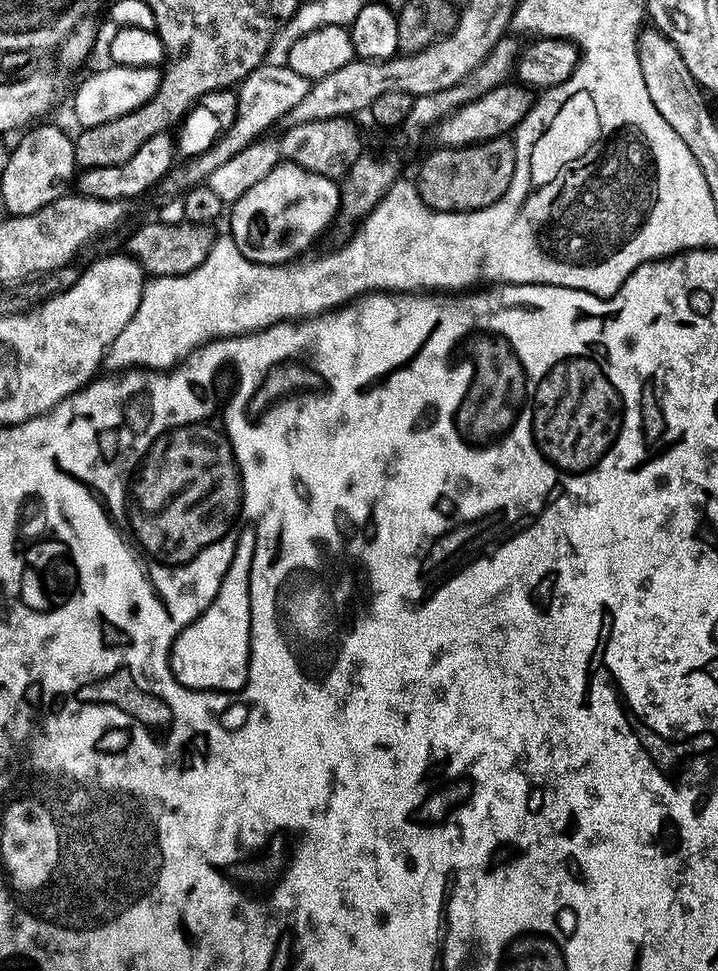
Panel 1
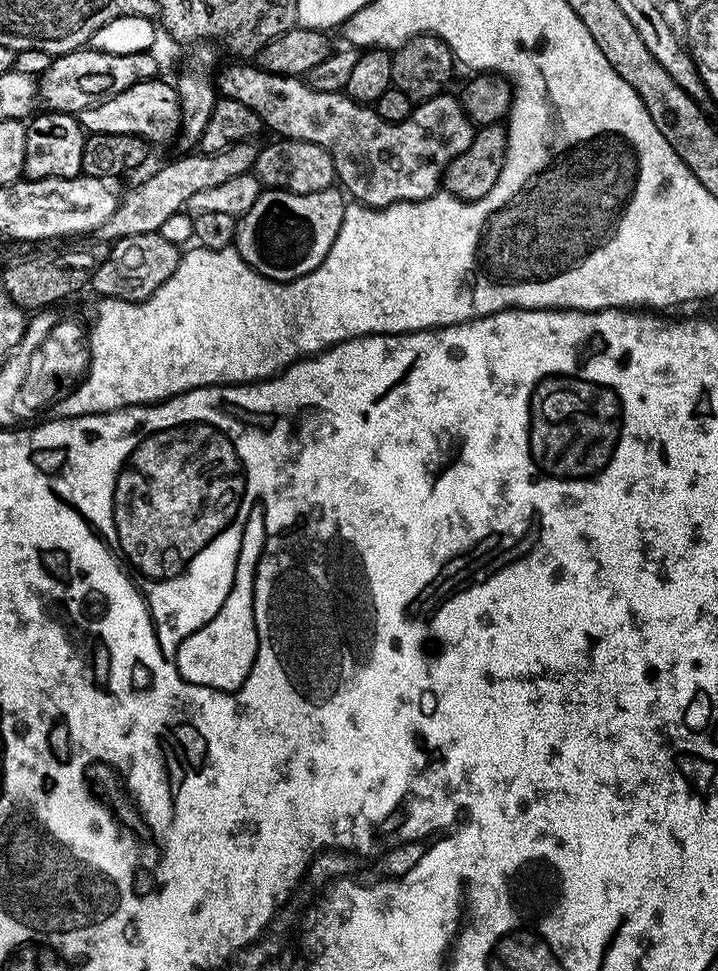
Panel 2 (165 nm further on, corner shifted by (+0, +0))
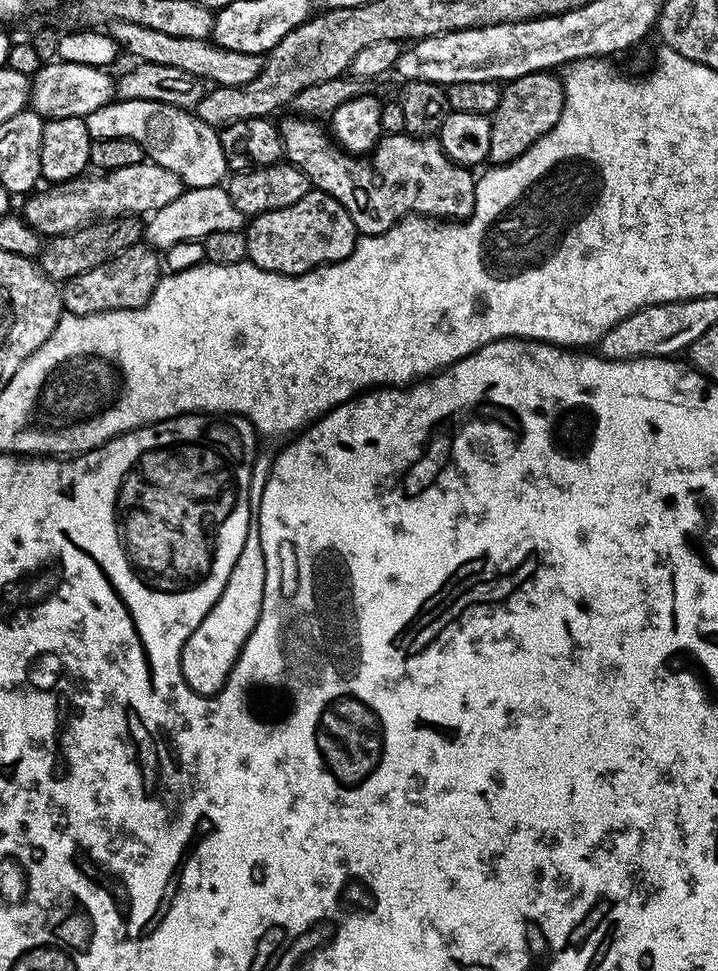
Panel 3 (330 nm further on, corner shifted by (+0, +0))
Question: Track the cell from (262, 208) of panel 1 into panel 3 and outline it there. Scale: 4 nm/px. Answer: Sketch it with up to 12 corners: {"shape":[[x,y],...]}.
{"shape":[[330,194],[251,217],[248,259],[301,276],[358,239]]}

